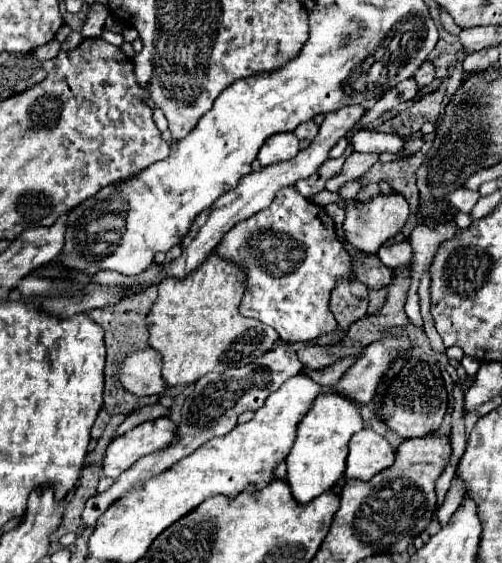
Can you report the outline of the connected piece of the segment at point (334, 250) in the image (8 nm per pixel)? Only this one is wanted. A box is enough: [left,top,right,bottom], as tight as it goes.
[214,188,354,342]

